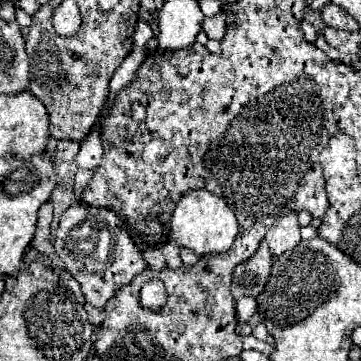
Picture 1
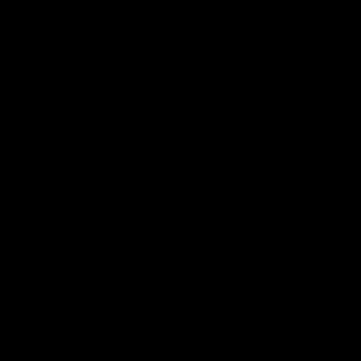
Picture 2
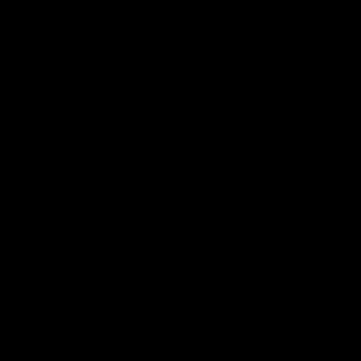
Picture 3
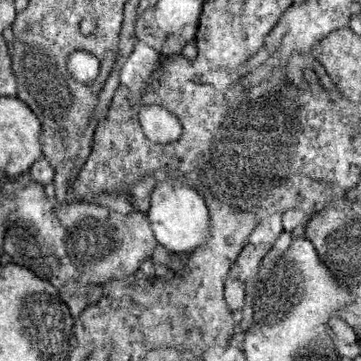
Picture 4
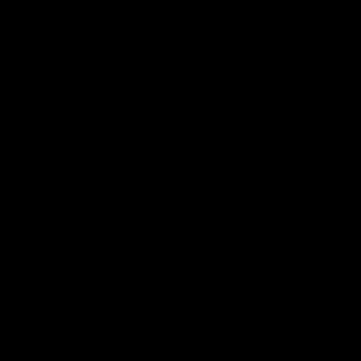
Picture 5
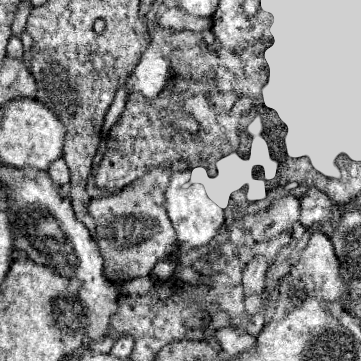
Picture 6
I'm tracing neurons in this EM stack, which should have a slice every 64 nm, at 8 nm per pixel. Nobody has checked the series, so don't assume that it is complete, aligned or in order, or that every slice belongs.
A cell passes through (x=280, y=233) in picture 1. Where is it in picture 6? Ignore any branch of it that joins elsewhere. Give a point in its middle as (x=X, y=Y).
(x=279, y=218)

